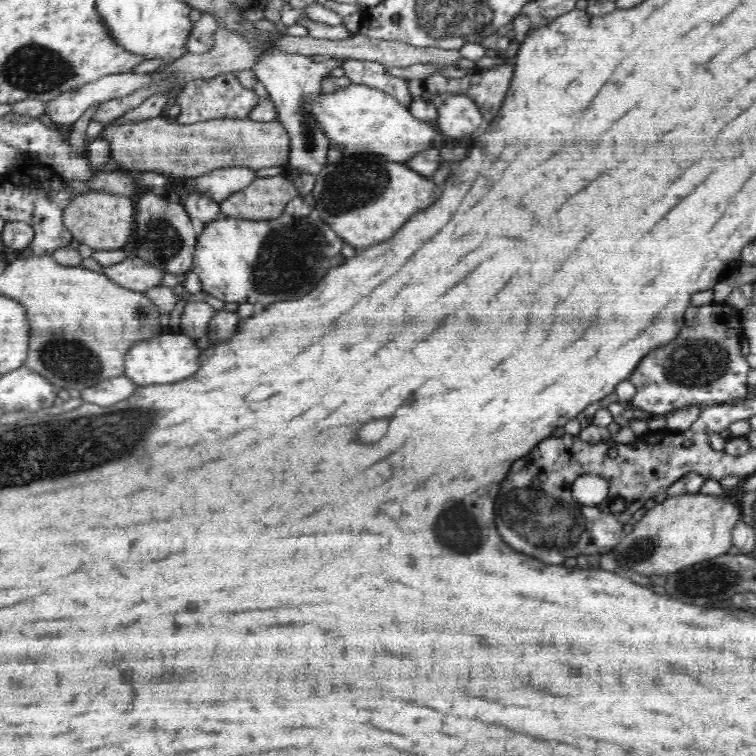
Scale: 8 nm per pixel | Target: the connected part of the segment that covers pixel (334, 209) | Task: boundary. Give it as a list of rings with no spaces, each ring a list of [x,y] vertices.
[[[344,153],[336,164],[326,164],[316,176],[312,192],[316,200],[314,215],[358,252],[392,238],[412,214],[426,210],[440,198],[438,184],[420,176],[404,163],[388,161],[375,153]]]

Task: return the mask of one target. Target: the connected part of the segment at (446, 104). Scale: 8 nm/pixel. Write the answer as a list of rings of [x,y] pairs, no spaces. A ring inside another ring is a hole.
[[[438,95],[432,100],[432,105],[438,109],[438,131],[444,142],[470,140],[486,124],[480,110],[472,98],[462,95]]]

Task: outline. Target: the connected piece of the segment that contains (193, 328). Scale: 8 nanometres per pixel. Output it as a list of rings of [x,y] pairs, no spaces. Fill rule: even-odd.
[[[197,299],[184,306],[179,331],[193,339],[202,338],[208,332],[208,324],[217,313],[210,300]]]

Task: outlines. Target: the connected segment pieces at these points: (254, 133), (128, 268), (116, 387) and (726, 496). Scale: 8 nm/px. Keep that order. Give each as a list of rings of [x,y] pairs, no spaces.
[[[158,116],[138,122],[108,126],[104,138],[112,146],[112,156],[124,170],[152,170],[168,177],[198,178],[214,170],[247,166],[259,170],[286,166],[290,156],[288,132],[279,121],[255,122],[246,119],[213,119],[180,125]]]
[[[128,256],[109,267],[103,267],[102,274],[124,288],[141,293],[160,286],[164,278],[164,271],[160,267],[134,256]]]
[[[123,375],[97,382],[96,385],[90,385],[88,388],[82,388],[80,393],[85,402],[107,407],[121,400],[126,400],[126,398],[132,396],[133,390],[138,388],[139,386],[136,383]]]
[[[728,492],[716,496],[686,493],[667,497],[646,511],[628,528],[613,549],[617,566],[644,574],[666,576],[680,572],[685,566],[726,554],[732,548],[732,530],[743,518],[738,497]]]

